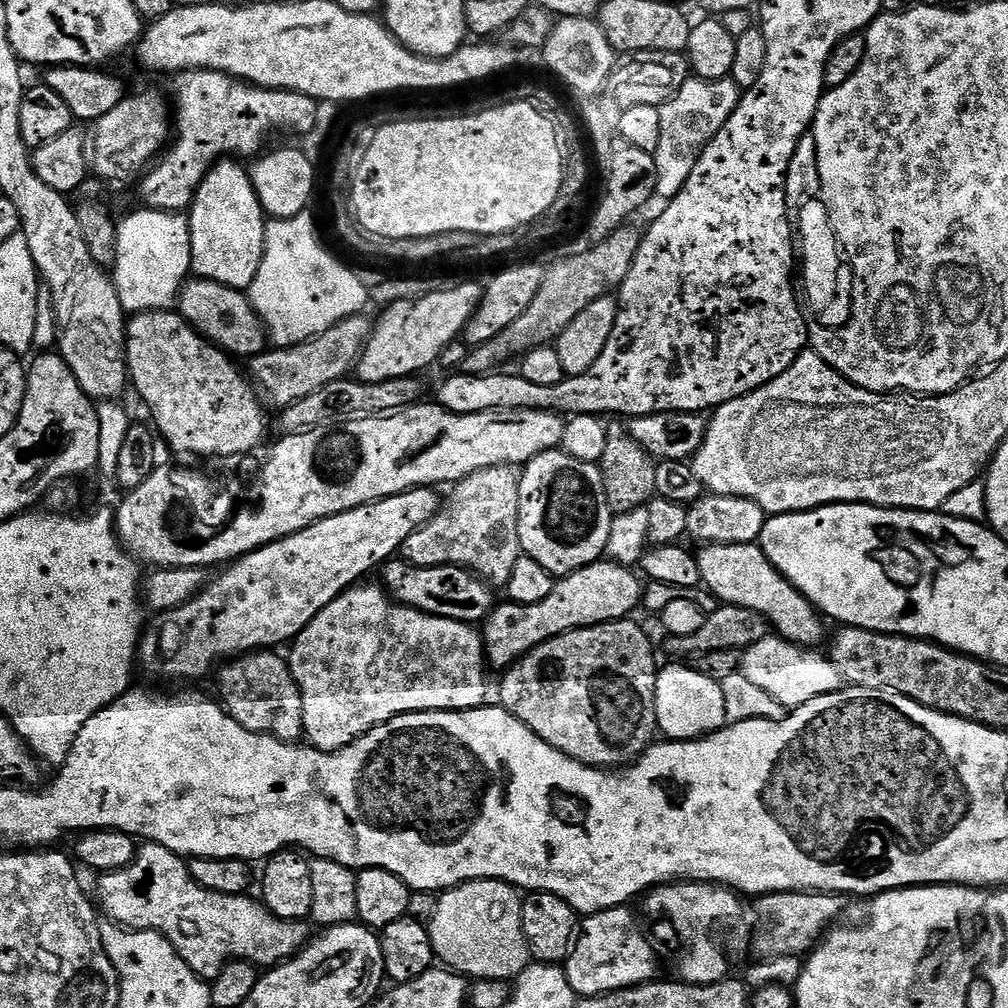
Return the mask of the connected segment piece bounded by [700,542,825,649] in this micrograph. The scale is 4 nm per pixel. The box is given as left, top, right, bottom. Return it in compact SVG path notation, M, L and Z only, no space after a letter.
M759 543L730 544L723 549L724 556L728 560L700 560L700 579L703 587L717 596L720 604L733 604L742 606L746 610L754 610L768 619L771 631L792 644L798 644L802 648L815 649L824 640L824 624L821 613L811 600L807 600L803 594L794 587L766 558L766 554L760 549Z

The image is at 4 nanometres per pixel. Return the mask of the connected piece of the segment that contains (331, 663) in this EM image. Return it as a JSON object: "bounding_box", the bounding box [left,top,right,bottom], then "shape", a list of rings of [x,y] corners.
{"bounding_box":[286,586,488,752],"shape":[[[353,586],[347,592],[342,593],[330,606],[326,606],[314,617],[295,640],[291,641],[292,653],[287,653],[286,659],[294,678],[300,687],[302,694],[302,718],[304,719],[303,735],[308,736],[307,743],[319,752],[339,752],[350,742],[354,742],[357,736],[363,732],[369,732],[374,726],[385,724],[401,716],[404,712],[461,712],[471,708],[485,707],[488,696],[488,676],[484,673],[486,669],[486,657],[484,654],[483,635],[473,625],[463,624],[450,618],[431,616],[425,612],[419,612],[416,608],[406,608],[403,604],[396,603],[391,599],[383,587],[360,588],[364,586]]]}

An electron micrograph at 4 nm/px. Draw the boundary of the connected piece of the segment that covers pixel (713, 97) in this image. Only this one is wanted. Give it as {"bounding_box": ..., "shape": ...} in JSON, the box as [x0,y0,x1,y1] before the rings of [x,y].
{"bounding_box":[654,78,741,201],"shape":[[[692,78],[676,91],[672,99],[660,106],[662,134],[654,155],[658,166],[656,196],[662,198],[661,201],[673,200],[682,190],[682,186],[686,186],[686,180],[690,178],[698,158],[704,153],[704,147],[729,120],[732,113],[730,106],[737,104],[741,95],[741,89],[737,88],[731,79],[725,78],[716,83]]]}

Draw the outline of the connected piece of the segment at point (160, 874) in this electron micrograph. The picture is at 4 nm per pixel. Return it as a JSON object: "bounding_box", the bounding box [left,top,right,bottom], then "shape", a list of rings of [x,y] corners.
{"bounding_box":[99,842,310,978],"shape":[[[151,842],[141,843],[139,845],[136,857],[134,858],[134,862],[130,866],[126,866],[125,868],[119,868],[116,872],[110,872],[110,873],[101,875],[99,877],[99,879],[100,879],[100,900],[101,900],[101,901],[99,900],[99,903],[102,905],[102,908],[103,908],[102,903],[104,903],[105,910],[108,911],[110,915],[112,915],[109,917],[111,917],[111,919],[113,921],[115,921],[115,923],[117,923],[125,928],[131,928],[133,930],[139,930],[142,932],[160,932],[160,933],[162,933],[164,935],[164,937],[166,937],[167,940],[169,940],[169,942],[175,946],[176,953],[179,956],[181,956],[181,958],[183,958],[183,960],[185,962],[187,962],[189,964],[189,966],[192,967],[193,970],[195,970],[195,972],[197,972],[197,974],[199,974],[199,976],[203,976],[205,978],[216,977],[216,975],[218,975],[220,973],[220,971],[226,967],[227,964],[232,963],[232,961],[235,959],[247,960],[249,964],[255,964],[257,966],[263,966],[263,964],[268,964],[268,965],[264,965],[264,966],[275,966],[275,965],[277,965],[285,960],[292,959],[292,957],[295,956],[296,953],[299,952],[301,948],[305,947],[305,945],[307,945],[309,943],[309,940],[310,940],[310,935],[308,936],[308,928],[307,928],[309,925],[307,923],[305,923],[305,921],[303,921],[303,920],[279,920],[278,917],[275,914],[273,914],[273,912],[271,912],[268,908],[264,907],[263,903],[261,903],[261,901],[259,899],[251,900],[251,898],[250,898],[251,895],[248,895],[248,894],[245,894],[243,896],[227,896],[226,894],[218,894],[217,892],[211,892],[210,890],[206,890],[205,888],[202,888],[198,882],[194,882],[194,878],[190,874],[190,870],[188,869],[188,865],[186,863],[185,857],[177,856],[175,852],[171,852],[170,849],[168,849],[166,846],[162,846],[161,844],[154,844]]]}

